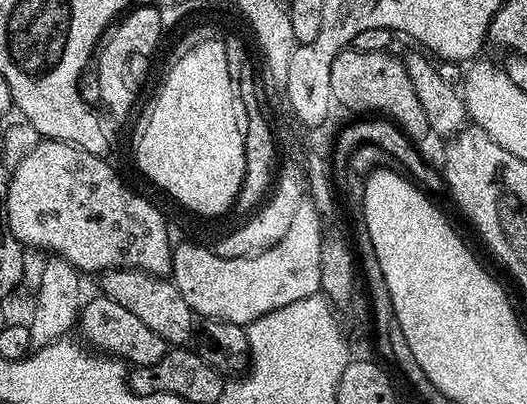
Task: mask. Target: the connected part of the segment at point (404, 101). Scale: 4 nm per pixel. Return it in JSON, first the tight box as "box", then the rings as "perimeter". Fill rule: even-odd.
{"box":[330,47,430,143],"perimeter":[[[351,47],[342,49],[330,67],[330,91],[332,97],[343,102],[352,115],[380,113],[376,115],[392,121],[409,139],[420,143],[420,140],[426,135],[429,136],[430,133],[426,111],[422,111],[422,103],[414,92],[414,83],[410,83],[408,68],[404,66],[404,62],[399,56],[396,58],[391,55],[392,53],[388,51],[375,53],[374,51],[356,51]]]}

